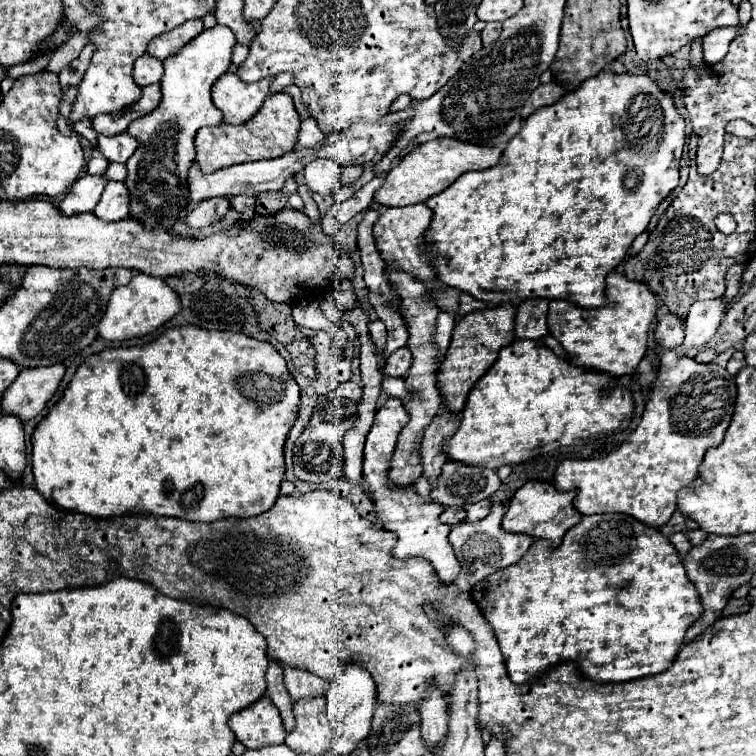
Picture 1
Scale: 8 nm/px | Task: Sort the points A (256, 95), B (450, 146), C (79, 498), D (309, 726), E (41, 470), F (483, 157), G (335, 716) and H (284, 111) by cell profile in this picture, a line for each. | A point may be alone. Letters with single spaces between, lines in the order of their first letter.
A
B F
C E
D
G
H

